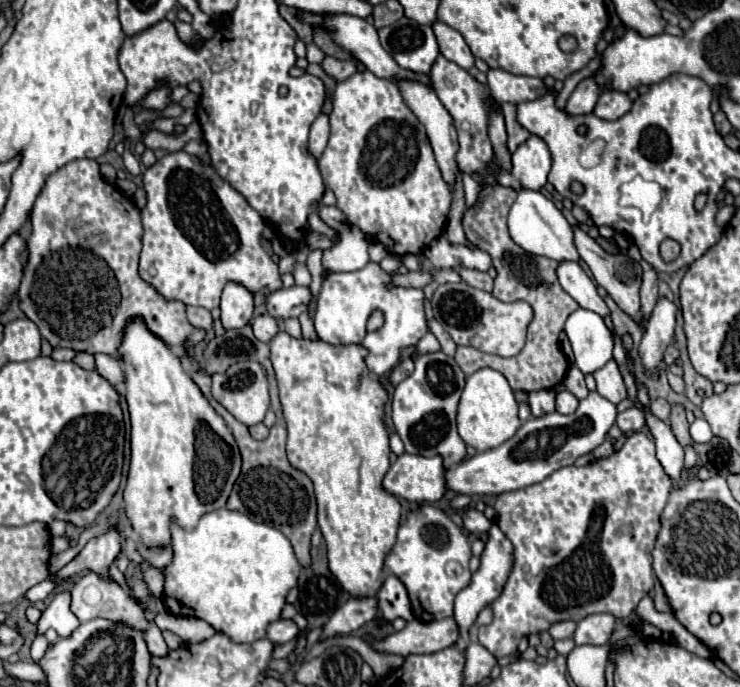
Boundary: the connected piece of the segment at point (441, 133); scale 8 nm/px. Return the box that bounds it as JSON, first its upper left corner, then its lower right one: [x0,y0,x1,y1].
[398,81,460,189]

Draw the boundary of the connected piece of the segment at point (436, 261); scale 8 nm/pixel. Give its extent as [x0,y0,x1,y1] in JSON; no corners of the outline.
[424,237,492,271]

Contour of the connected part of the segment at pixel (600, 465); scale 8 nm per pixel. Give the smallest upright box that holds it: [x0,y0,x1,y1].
[478,431,672,657]

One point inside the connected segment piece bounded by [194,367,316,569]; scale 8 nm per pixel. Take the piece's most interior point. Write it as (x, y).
(269, 490)

